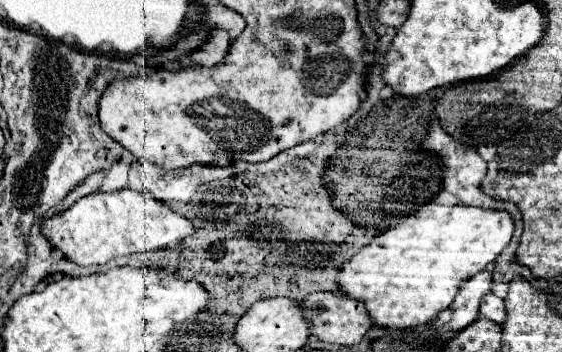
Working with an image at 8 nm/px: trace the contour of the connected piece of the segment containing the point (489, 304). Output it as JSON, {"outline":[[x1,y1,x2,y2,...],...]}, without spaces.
{"outline":[[487,295,483,297,483,303,481,303,481,315,485,319,491,319,495,323,503,323,505,321,505,301,499,299,497,295]]}

